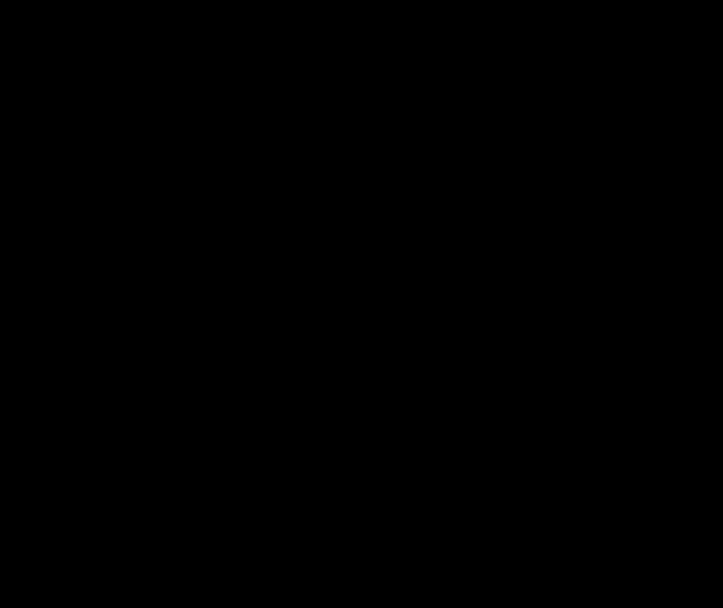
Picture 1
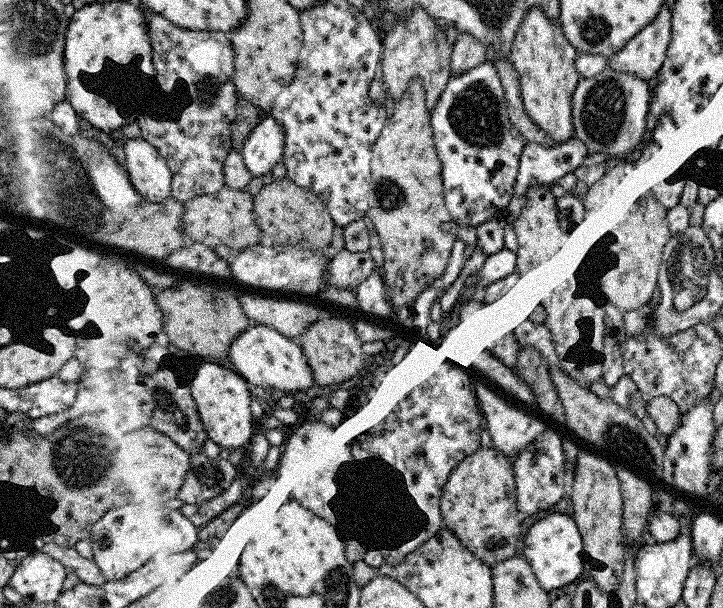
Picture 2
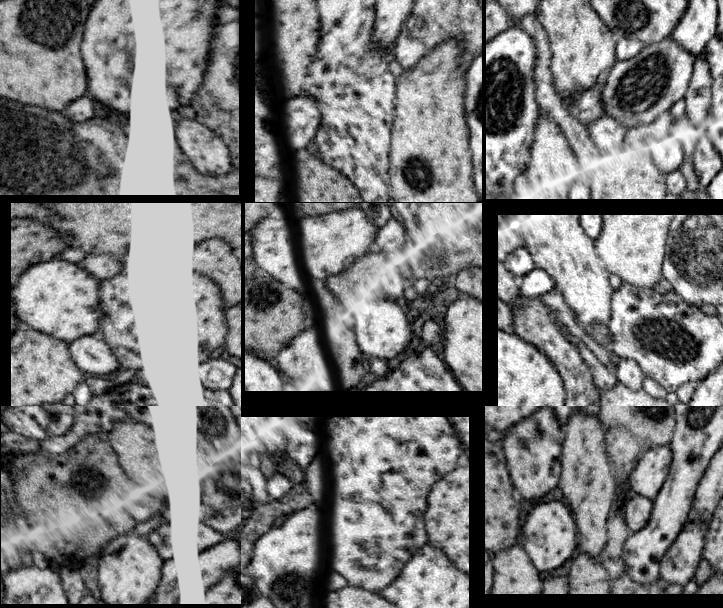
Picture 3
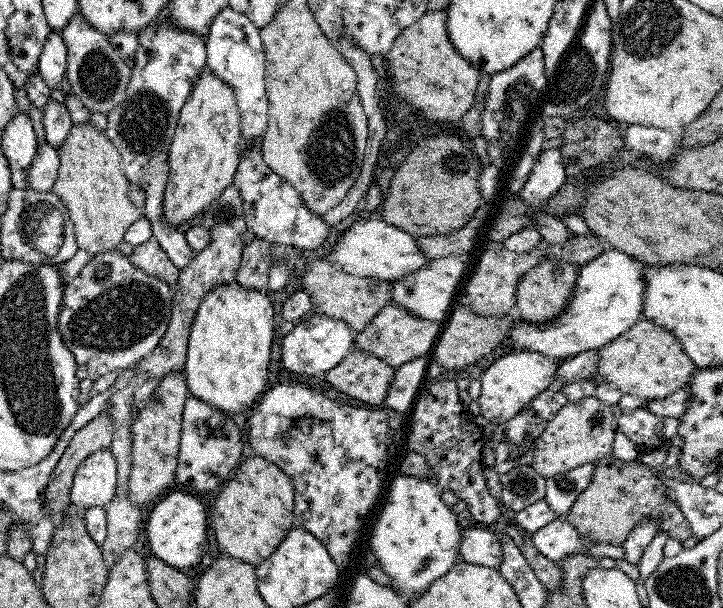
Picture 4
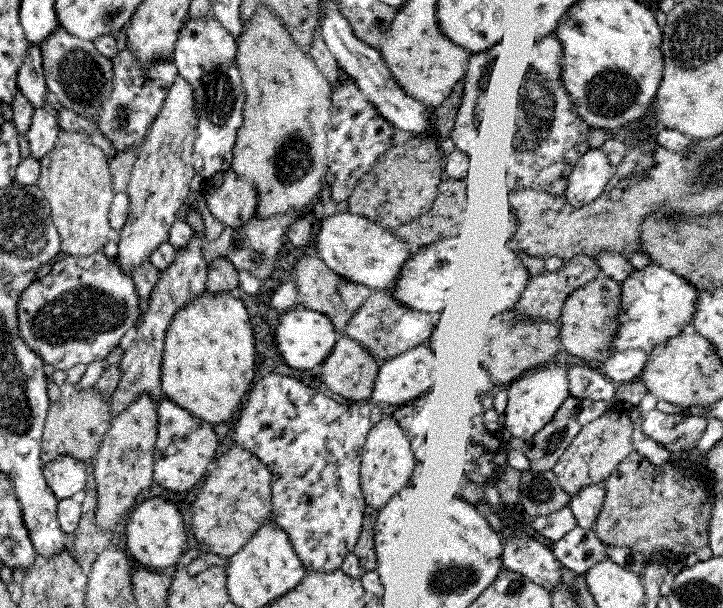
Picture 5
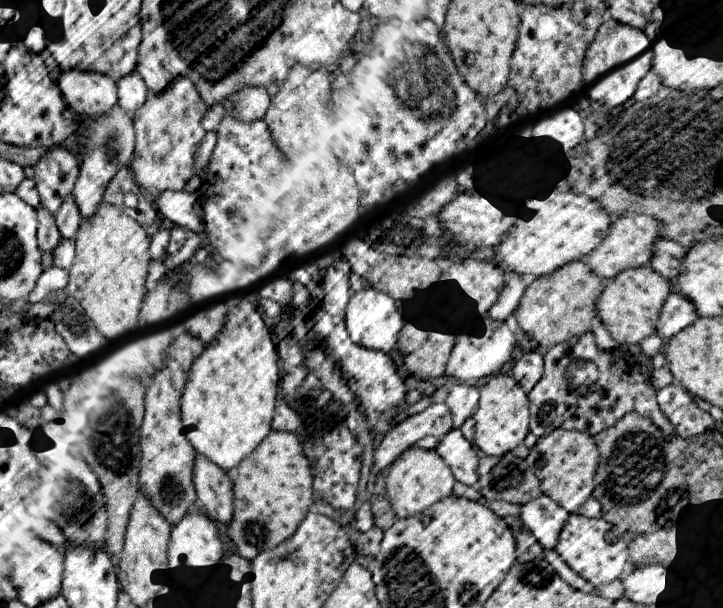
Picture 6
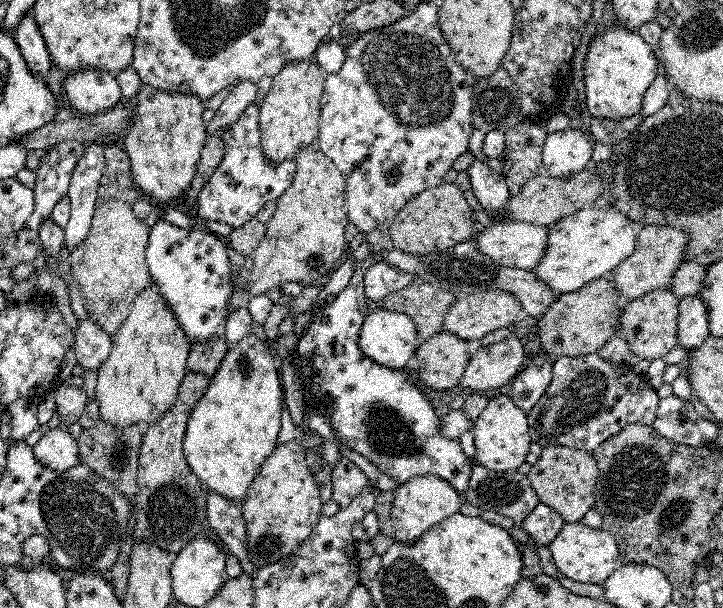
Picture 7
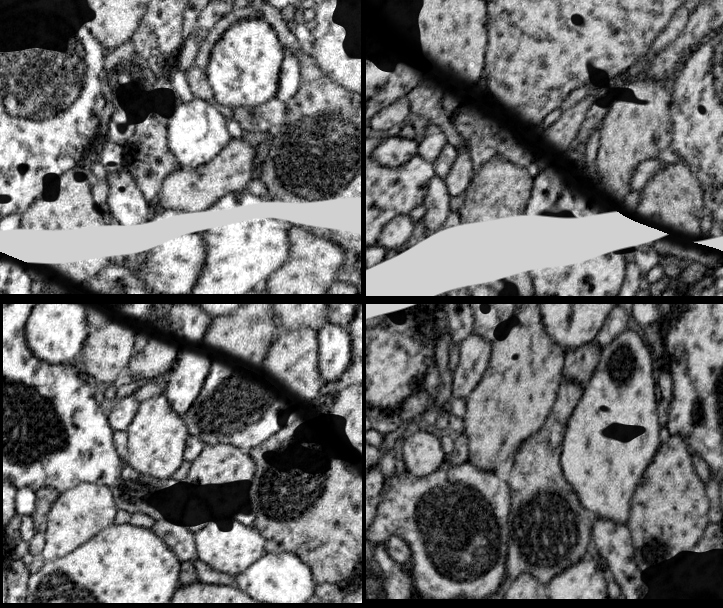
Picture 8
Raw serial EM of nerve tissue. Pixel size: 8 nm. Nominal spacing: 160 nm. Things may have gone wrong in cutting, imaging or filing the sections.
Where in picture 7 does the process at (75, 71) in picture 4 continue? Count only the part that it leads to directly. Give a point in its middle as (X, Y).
(83, 187)

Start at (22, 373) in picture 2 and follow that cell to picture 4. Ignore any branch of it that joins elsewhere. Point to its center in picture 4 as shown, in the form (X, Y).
(649, 362)

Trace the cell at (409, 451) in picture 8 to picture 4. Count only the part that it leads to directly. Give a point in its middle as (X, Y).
(93, 486)

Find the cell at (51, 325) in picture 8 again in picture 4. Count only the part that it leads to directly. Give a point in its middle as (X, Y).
(314, 346)

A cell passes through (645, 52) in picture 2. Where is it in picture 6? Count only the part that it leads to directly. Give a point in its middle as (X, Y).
(89, 95)

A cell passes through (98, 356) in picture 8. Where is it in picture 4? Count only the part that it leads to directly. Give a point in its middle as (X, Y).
(363, 377)

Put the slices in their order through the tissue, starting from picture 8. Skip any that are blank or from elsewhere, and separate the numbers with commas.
8, 7, 6, 2, 3, 5, 4

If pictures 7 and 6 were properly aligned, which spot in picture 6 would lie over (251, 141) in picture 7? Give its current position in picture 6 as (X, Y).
(257, 163)

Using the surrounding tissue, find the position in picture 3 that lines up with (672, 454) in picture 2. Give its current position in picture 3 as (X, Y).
(685, 409)

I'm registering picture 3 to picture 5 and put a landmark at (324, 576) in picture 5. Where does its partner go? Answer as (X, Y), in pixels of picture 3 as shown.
(368, 595)

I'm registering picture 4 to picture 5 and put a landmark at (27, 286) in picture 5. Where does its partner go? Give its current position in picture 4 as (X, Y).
(53, 293)

